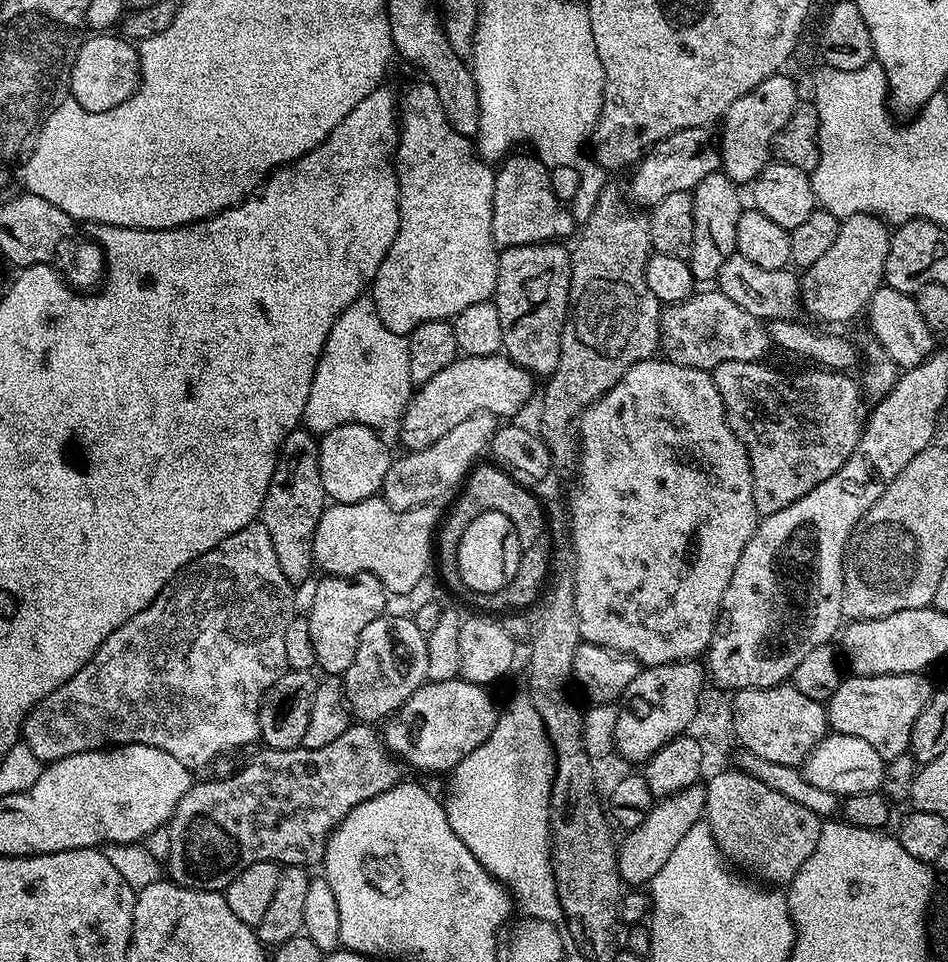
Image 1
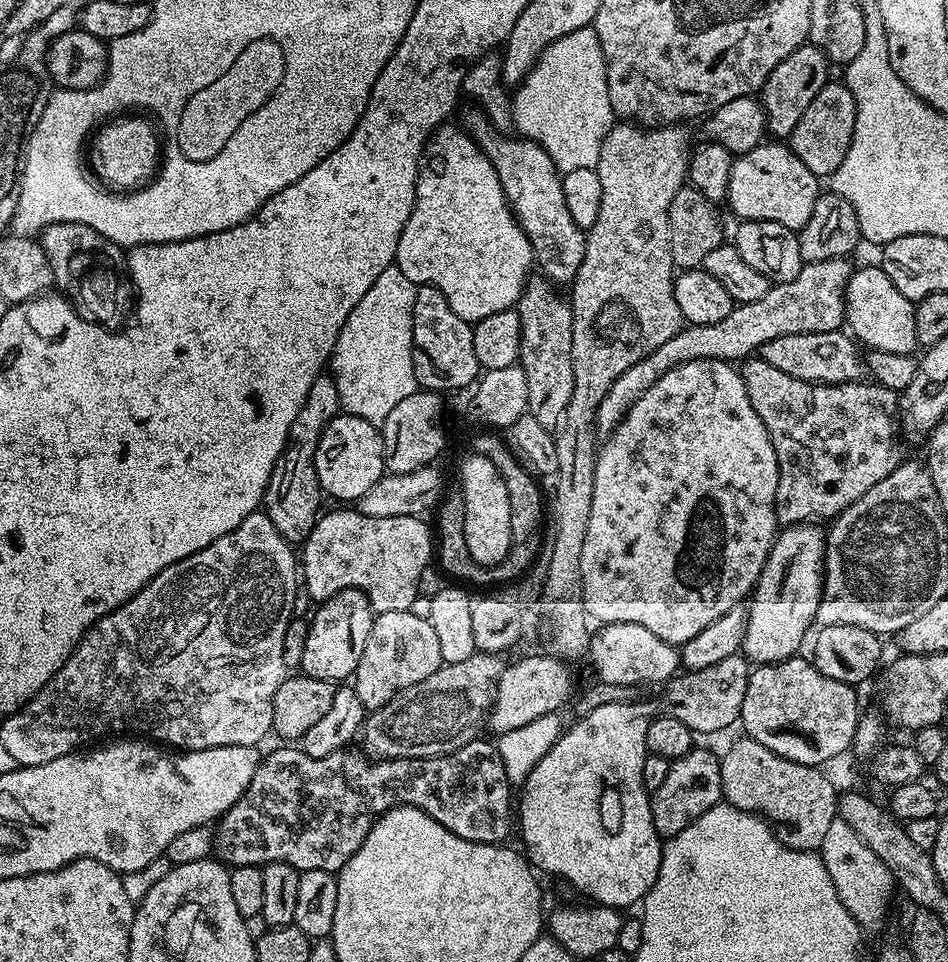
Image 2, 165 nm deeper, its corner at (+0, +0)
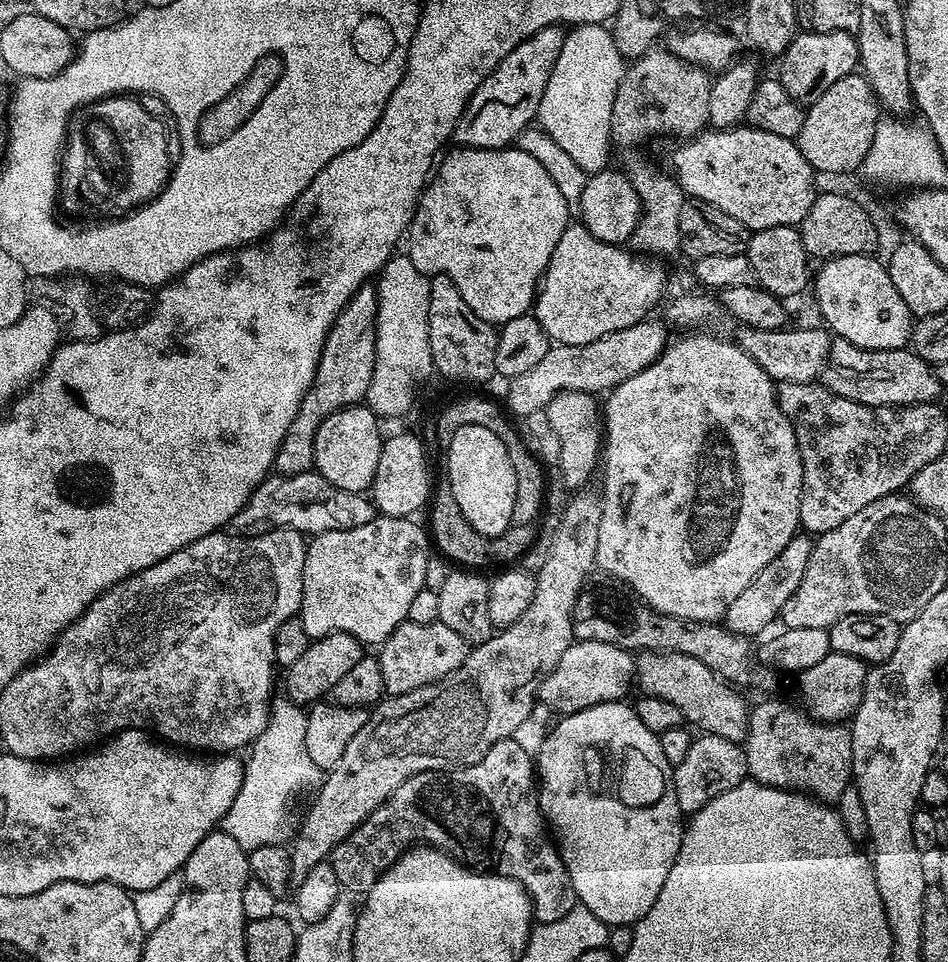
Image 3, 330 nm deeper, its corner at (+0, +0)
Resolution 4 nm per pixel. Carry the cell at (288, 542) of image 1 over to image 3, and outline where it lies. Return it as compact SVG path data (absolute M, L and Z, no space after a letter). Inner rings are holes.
M365 286L348 299L346 306L338 314L336 325L330 330L322 346L314 382L302 398L302 406L298 406L298 414L294 414L294 422L290 422L286 438L282 438L282 446L278 446L274 468L279 475L293 476L313 471L316 463L314 438L318 434L318 426L322 426L322 422L326 422L330 414L359 405L367 397L370 378L374 378L377 310L376 289Z

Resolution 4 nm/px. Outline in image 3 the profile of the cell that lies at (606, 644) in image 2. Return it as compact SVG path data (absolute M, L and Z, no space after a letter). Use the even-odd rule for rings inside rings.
M646 651L636 656L635 662L636 680L638 688L641 688L639 691L654 698L666 698L666 702L674 702L674 706L682 710L685 721L689 725L697 724L701 733L721 736L735 744L740 744L748 736L750 704L744 701L745 693L717 676L710 666L702 666L698 658L677 652Z

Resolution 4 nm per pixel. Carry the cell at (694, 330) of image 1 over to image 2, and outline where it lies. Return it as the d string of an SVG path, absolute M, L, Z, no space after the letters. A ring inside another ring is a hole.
M847 331L811 332L810 334L782 334L782 338L770 338L770 342L758 349L759 359L770 362L770 366L790 374L790 378L802 378L811 384L855 384L866 376L866 360L857 341Z

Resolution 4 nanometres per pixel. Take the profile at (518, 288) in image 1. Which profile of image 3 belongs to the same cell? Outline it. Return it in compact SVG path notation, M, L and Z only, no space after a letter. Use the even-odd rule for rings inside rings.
M566 390L559 392L546 409L550 423L558 433L562 445L562 458L558 465L560 476L568 490L580 490L592 476L592 467L602 460L602 408L597 397L591 392Z

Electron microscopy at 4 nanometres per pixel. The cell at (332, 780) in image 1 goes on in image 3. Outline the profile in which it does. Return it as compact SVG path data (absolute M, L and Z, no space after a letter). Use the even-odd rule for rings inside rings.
M514 738L494 742L477 764L446 772L423 772L414 774L414 778L406 778L406 782L388 796L385 804L374 809L332 851L330 863L345 893L367 894L381 874L413 846L431 846L473 870L494 870L498 875L516 879L528 892L532 915L539 923L558 922L558 918L566 918L570 910L578 907L574 882L570 882L570 874L566 874L560 850L540 812L540 797L534 783L533 753L522 750Z

